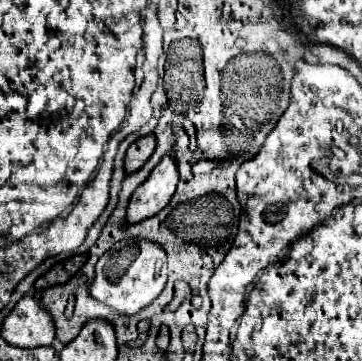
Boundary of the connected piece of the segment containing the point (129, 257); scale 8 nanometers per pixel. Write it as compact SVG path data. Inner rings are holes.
M124 239L106 251L96 263L94 281L88 287L90 297L98 303L112 307L124 317L140 313L150 305L166 285L166 253L160 245L146 239Z

